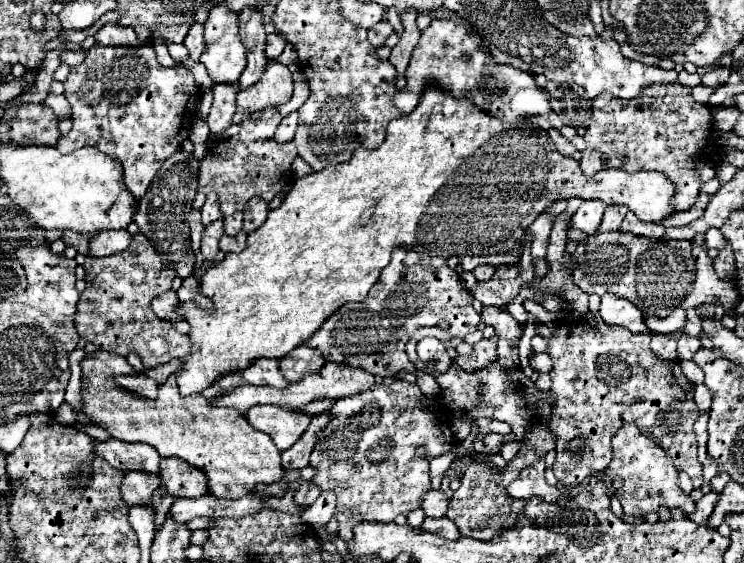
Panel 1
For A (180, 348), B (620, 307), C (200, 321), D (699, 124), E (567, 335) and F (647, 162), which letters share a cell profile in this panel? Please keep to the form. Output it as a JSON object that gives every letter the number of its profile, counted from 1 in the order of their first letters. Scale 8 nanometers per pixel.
{"A":1,"B":2,"C":3,"D":4,"E":5,"F":4}

